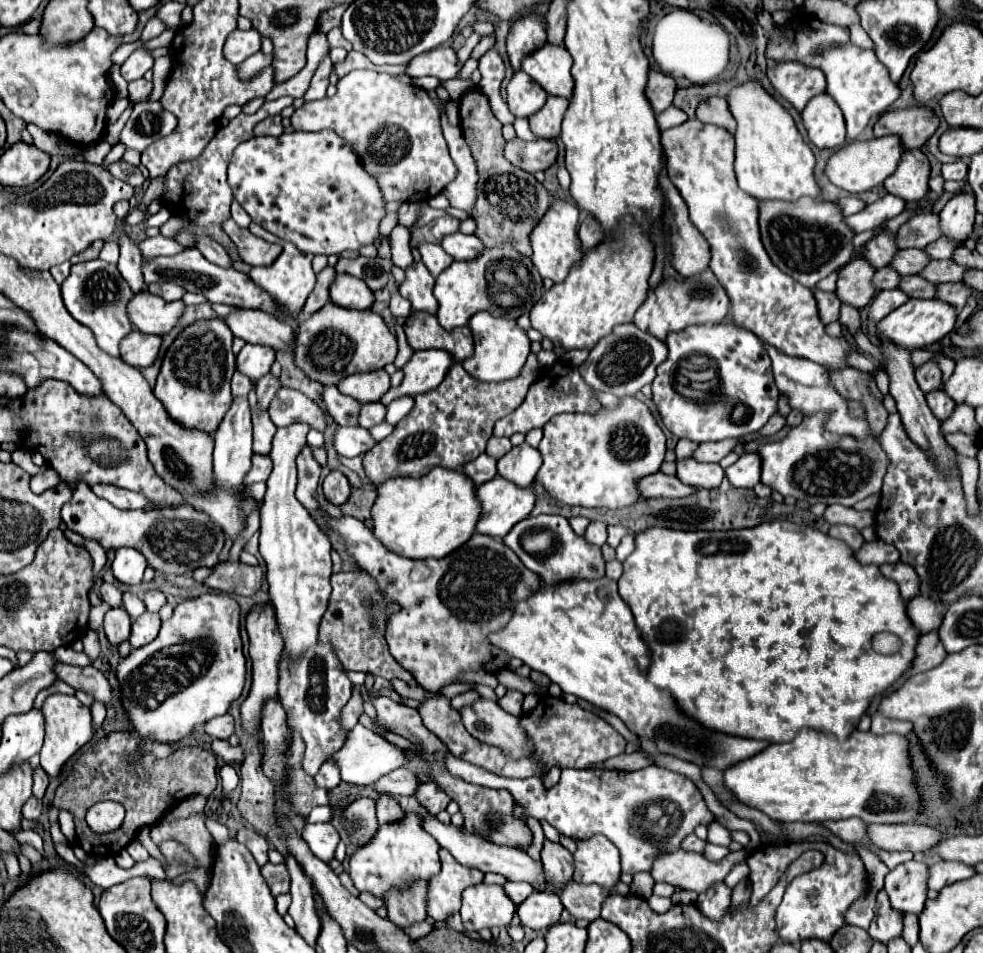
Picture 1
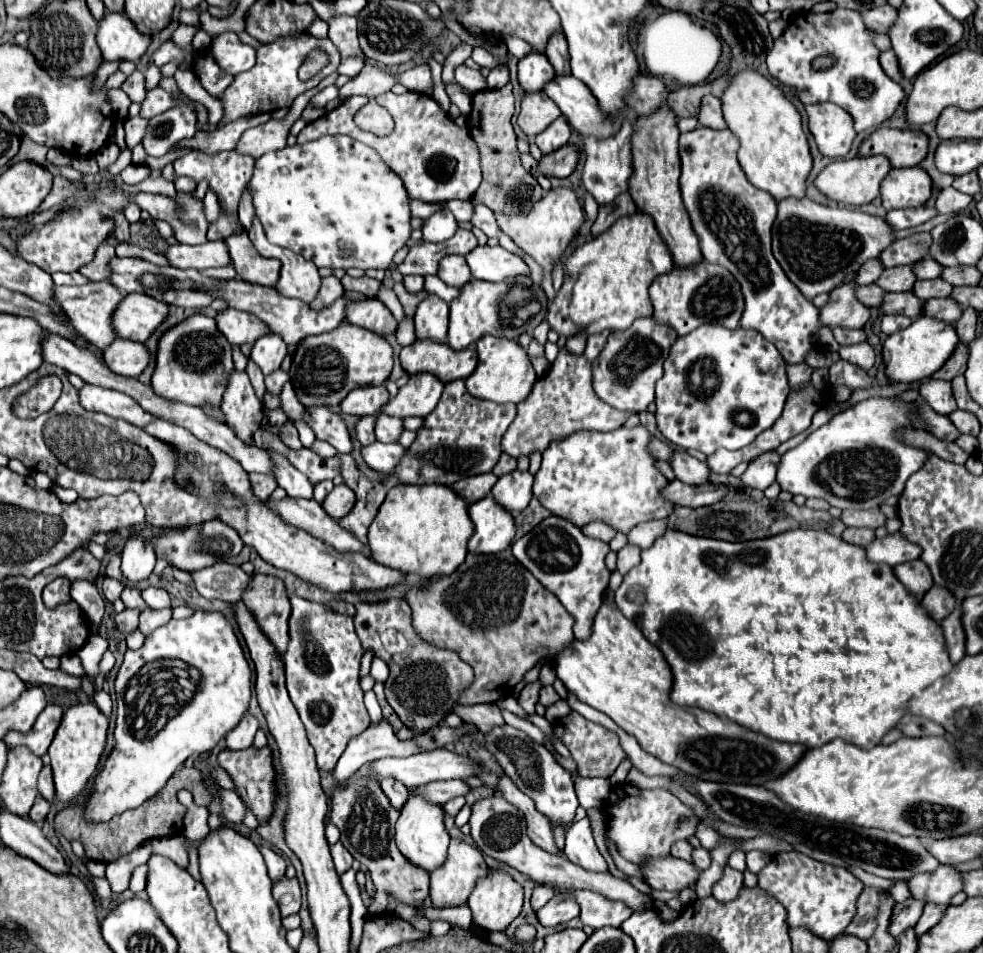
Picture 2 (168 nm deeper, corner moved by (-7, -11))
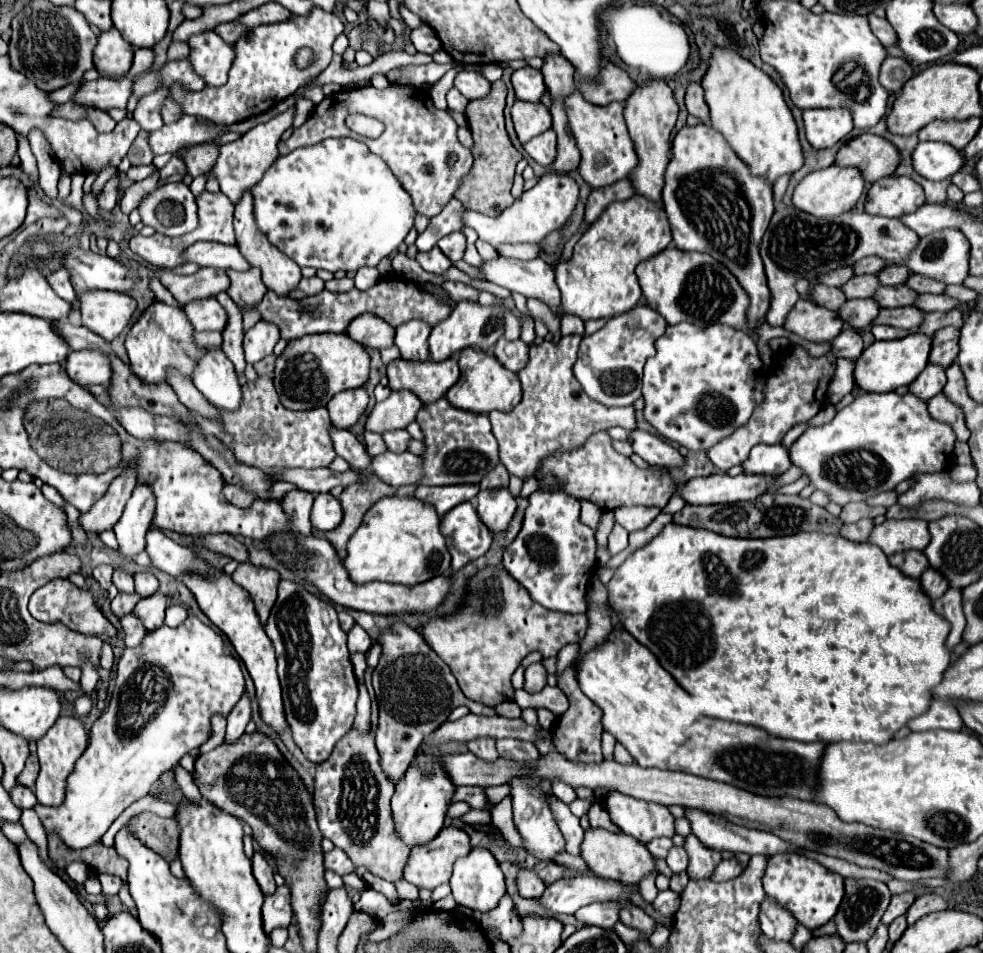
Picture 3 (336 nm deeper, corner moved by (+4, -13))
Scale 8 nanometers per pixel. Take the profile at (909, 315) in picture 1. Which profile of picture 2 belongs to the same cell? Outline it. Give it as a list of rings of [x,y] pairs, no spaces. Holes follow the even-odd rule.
[[[919,316],[909,328],[887,336],[887,340],[883,342],[885,374],[893,382],[905,382],[905,384],[915,380],[925,380],[943,366],[943,362],[953,354],[957,344],[959,344],[959,338],[953,324],[947,324],[937,318],[929,318],[929,316]]]

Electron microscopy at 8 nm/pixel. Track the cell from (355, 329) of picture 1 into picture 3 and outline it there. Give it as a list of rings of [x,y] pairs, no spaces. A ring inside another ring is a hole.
[[[308,334],[290,340],[286,350],[276,360],[274,386],[280,402],[288,410],[312,410],[326,406],[340,390],[364,386],[368,380],[370,356],[366,350],[352,342],[346,334]]]

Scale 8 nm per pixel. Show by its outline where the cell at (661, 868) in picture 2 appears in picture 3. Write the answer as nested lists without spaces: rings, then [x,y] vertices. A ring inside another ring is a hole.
[[[588,828],[584,832],[584,840],[580,844],[580,858],[588,864],[588,868],[600,876],[600,878],[612,878],[620,880],[624,884],[638,884],[644,874],[654,870],[654,860],[652,854],[646,852],[644,844],[636,842],[628,834],[614,834],[602,828]]]

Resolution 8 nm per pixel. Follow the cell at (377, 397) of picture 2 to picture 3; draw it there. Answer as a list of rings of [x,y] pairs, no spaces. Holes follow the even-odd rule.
[[[354,388],[354,390],[344,390],[338,392],[330,402],[328,402],[328,412],[332,418],[332,424],[340,430],[352,428],[358,418],[364,414],[368,406],[368,394],[364,388]]]

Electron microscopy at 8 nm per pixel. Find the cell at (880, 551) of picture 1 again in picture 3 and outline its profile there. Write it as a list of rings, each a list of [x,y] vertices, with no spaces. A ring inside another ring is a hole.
[[[914,518],[884,520],[882,524],[874,526],[870,542],[878,544],[888,556],[904,550],[924,550],[930,542],[928,522]]]

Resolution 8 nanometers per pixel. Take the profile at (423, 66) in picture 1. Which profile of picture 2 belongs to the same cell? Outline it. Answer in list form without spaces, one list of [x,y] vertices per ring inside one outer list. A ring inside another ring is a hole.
[[[461,64],[461,66],[455,68],[455,80],[457,80],[465,90],[469,90],[471,94],[481,92],[481,90],[485,88],[485,78],[481,76],[481,72],[471,70],[471,68],[467,68],[465,64]]]

